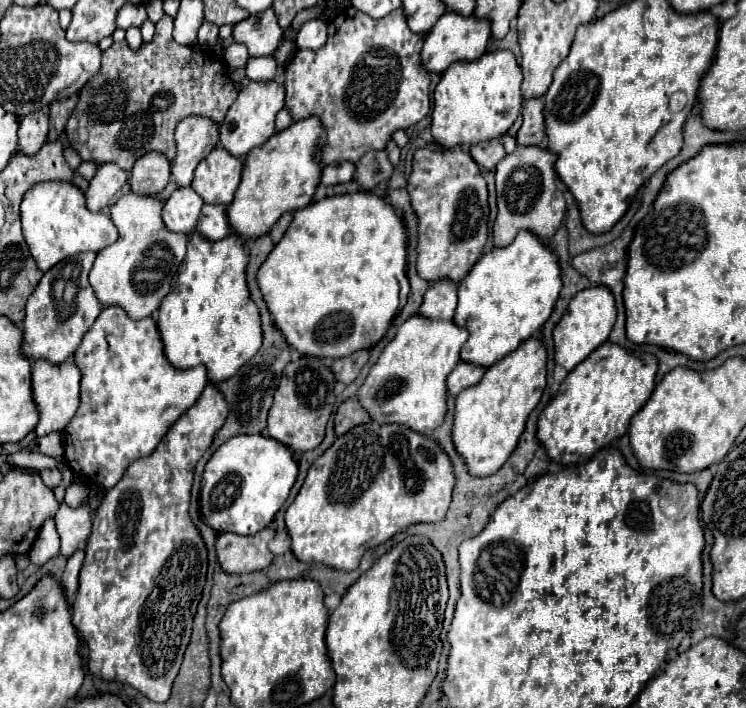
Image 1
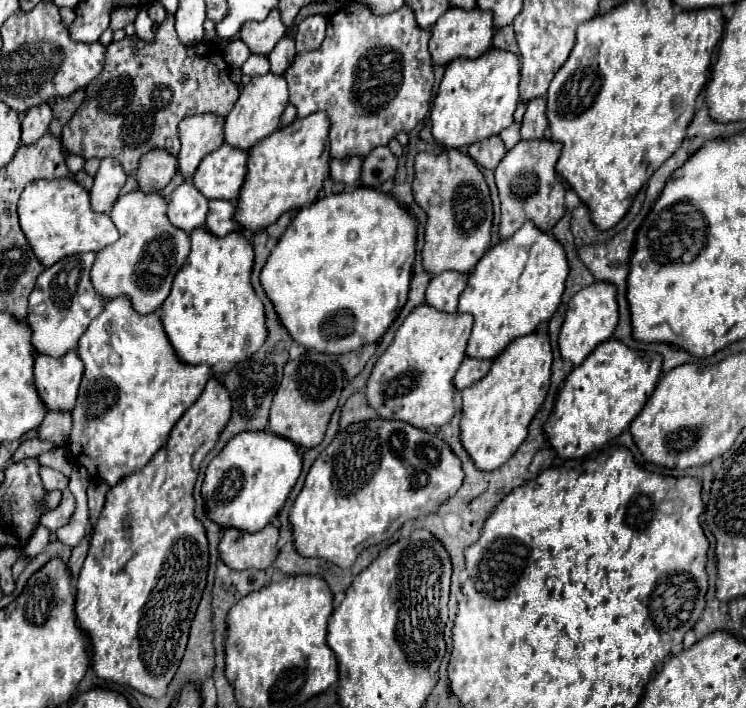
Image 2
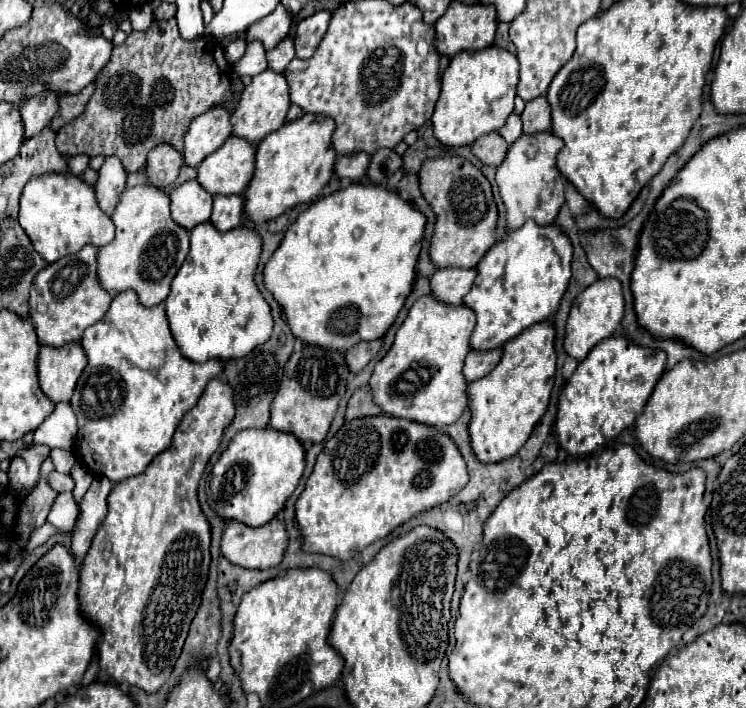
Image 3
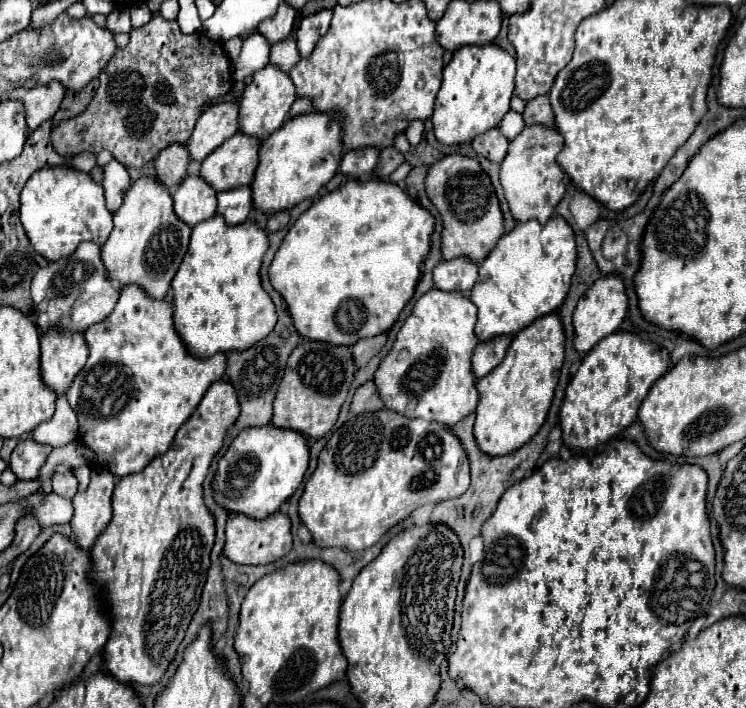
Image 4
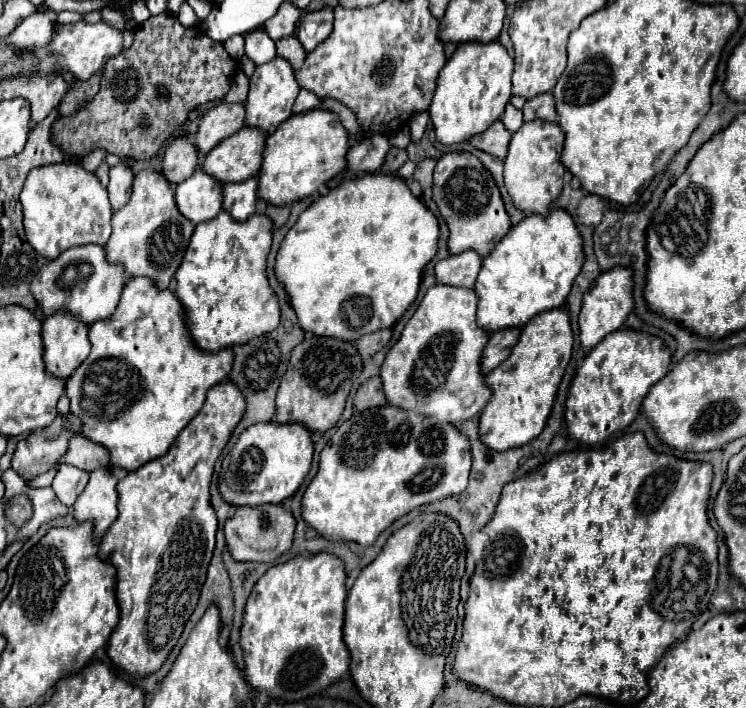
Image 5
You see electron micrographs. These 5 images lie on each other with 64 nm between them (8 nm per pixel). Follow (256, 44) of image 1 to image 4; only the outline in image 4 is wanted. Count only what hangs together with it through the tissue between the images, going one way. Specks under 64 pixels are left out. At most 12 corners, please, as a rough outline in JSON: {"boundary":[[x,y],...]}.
{"boundary":[[286,2],[272,18],[260,22],[258,32],[270,44],[292,34],[296,10]]}

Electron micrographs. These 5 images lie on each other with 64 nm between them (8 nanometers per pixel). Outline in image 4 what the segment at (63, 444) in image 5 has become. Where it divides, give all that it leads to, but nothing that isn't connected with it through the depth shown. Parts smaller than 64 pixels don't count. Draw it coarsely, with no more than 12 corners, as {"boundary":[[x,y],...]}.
{"boundary":[[22,440],[10,458],[18,480],[40,476],[52,446]]}

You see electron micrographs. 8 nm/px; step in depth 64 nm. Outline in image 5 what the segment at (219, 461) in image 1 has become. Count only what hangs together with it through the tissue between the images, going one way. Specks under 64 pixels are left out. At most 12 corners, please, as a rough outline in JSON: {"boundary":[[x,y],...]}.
{"boundary":[[254,424],[222,462],[236,506],[278,504],[314,454],[300,424]]}

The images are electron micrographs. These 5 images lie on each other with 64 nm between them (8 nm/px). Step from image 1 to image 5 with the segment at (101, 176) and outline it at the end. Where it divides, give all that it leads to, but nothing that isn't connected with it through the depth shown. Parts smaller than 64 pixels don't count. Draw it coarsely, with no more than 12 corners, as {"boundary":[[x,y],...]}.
{"boundary":[[110,168],[108,196],[114,210],[128,204],[134,174]]}

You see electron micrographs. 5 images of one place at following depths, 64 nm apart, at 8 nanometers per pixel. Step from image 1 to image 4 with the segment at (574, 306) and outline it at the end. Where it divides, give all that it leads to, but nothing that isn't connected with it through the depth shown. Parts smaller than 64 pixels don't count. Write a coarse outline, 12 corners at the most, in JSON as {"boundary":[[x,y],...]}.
{"boundary":[[620,274],[598,278],[574,312],[574,348],[590,352],[628,314]]}

